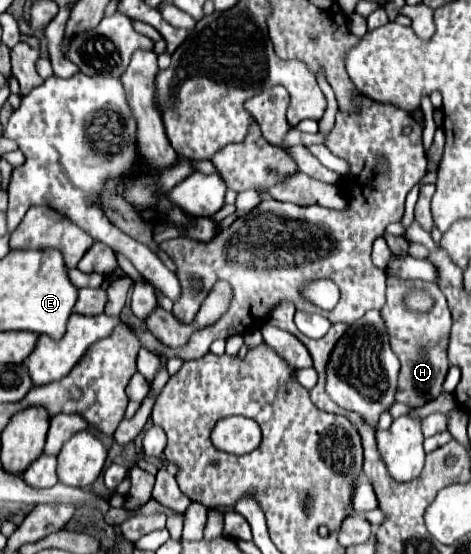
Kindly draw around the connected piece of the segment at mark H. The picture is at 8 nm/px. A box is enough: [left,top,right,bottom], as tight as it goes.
[382,274,452,408]

